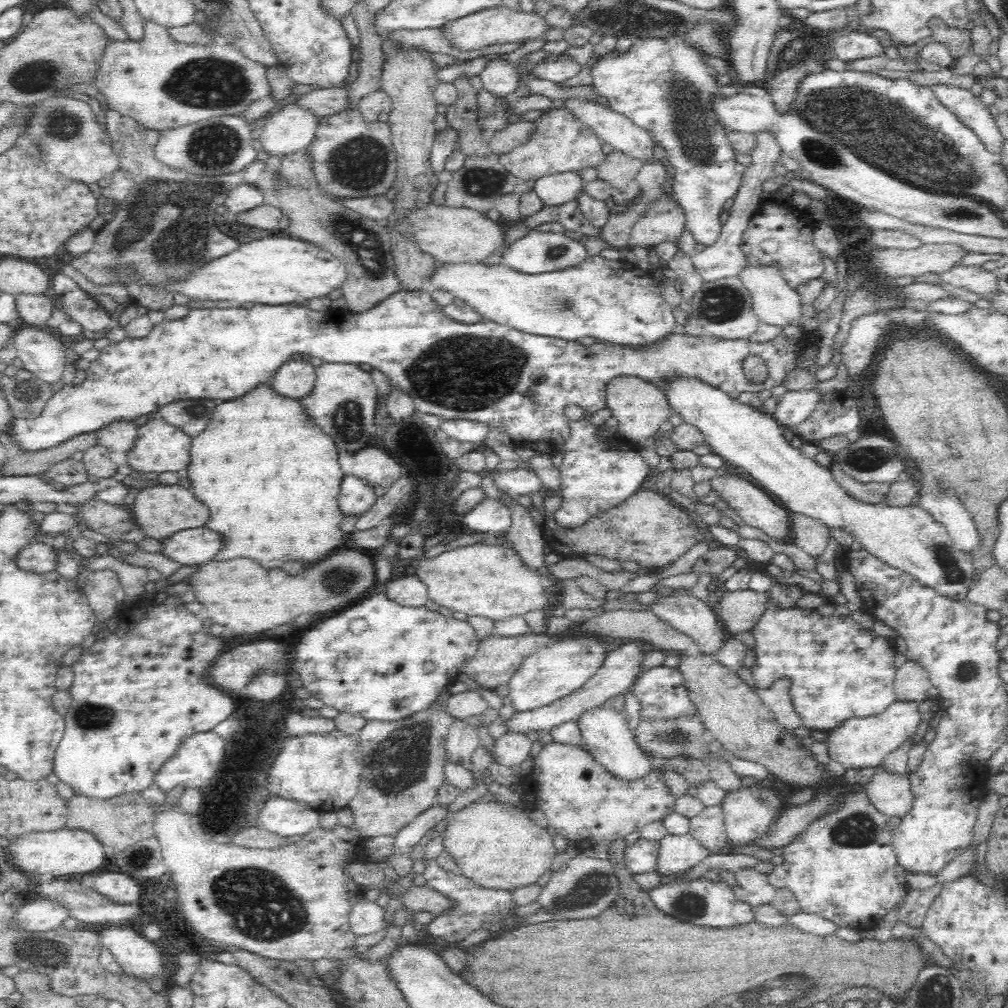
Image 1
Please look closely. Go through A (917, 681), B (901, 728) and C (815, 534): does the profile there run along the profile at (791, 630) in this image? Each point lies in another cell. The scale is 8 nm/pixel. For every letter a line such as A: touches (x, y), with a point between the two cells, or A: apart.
A: touches (893, 686)
B: touches (861, 716)
C: apart

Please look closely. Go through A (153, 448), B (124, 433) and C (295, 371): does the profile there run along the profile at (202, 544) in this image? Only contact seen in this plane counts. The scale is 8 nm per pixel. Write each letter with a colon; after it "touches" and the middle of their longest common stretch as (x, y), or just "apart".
A: apart
B: apart
C: apart

